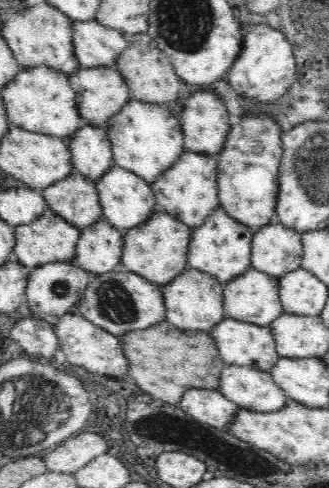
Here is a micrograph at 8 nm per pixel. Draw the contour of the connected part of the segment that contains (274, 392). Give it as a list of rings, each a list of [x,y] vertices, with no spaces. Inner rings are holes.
[[[224,366],[219,390],[240,408],[255,412],[275,412],[289,401],[272,374],[251,366]]]

